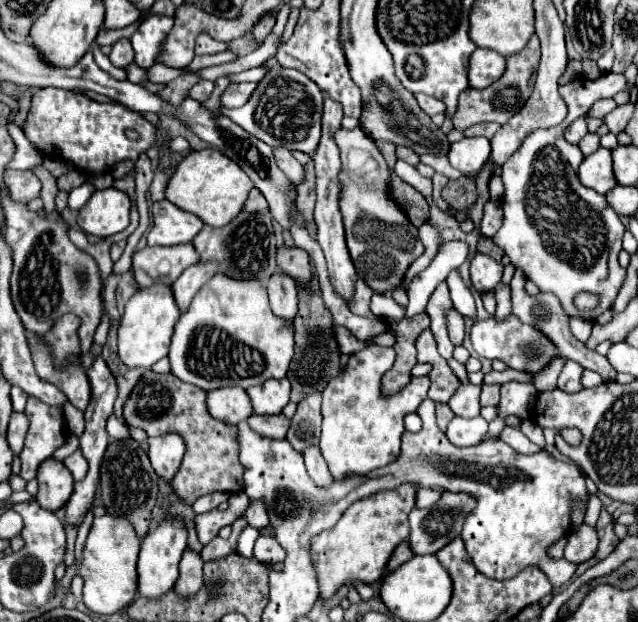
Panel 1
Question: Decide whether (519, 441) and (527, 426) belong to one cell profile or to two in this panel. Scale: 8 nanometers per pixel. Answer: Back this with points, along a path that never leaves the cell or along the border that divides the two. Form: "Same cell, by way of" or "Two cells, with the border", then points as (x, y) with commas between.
Two cells, with the border (520, 428), (522, 433), (532, 443), (541, 447), (541, 450)

